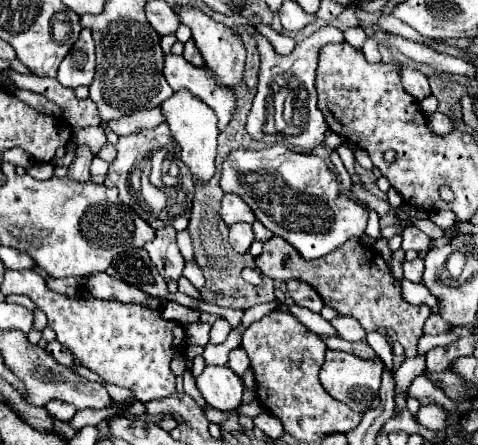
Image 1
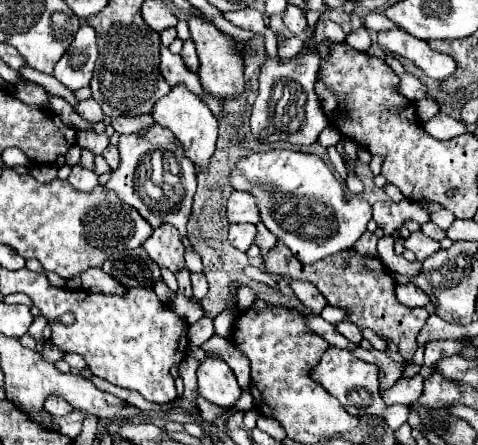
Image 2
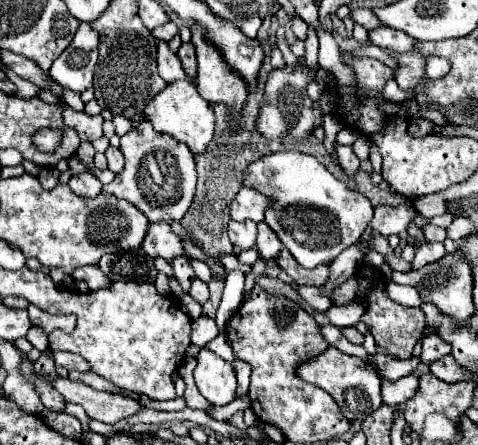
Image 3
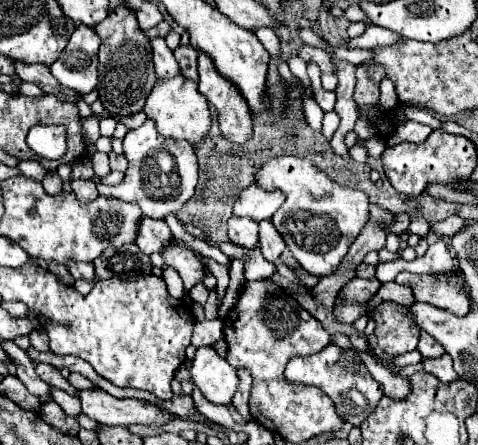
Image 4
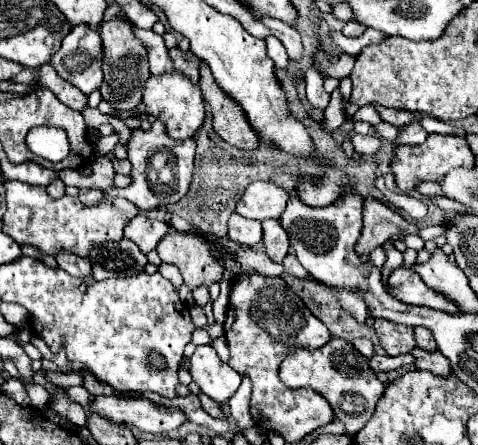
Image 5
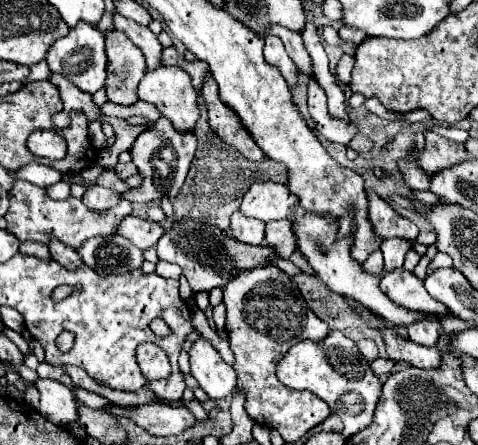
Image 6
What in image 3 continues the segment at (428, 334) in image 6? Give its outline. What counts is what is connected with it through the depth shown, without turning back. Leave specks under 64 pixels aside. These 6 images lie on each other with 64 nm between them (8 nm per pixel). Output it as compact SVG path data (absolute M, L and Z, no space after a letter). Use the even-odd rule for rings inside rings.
M426 336L424 342L422 342L422 354L420 354L420 358L422 358L424 364L432 364L438 358L450 354L450 350L452 350L450 344L444 342L444 340L440 340L440 336Z

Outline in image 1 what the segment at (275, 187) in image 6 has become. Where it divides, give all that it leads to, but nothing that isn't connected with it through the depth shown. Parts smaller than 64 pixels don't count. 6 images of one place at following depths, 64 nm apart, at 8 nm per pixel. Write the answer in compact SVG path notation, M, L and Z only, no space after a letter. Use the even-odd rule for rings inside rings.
M224 194L220 216L226 226L232 226L236 222L252 224L256 220L252 216L252 210L248 208L248 204L244 204L244 200L240 200L240 196L232 196L232 194Z

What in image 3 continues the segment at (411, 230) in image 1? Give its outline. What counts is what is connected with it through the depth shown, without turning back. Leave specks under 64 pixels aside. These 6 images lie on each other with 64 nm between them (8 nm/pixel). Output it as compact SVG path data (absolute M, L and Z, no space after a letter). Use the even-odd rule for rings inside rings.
M414 242L412 246L414 246L414 250L416 250L416 258L414 258L414 262L412 262L414 270L422 268L424 264L430 264L430 260L440 260L440 256L446 254L442 242L426 242L426 244Z

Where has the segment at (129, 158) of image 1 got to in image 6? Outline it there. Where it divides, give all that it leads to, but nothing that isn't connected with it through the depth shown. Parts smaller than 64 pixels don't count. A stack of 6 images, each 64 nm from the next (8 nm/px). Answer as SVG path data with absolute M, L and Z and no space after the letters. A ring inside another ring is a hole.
M158 118L152 124L150 130L142 132L136 138L136 142L134 142L134 146L130 150L132 162L136 164L138 174L142 178L142 186L130 188L128 192L122 192L120 196L124 200L138 202L138 204L150 204L150 202L158 202L162 198L170 198L172 200L176 194L180 194L180 190L184 186L184 180L188 176L194 152L196 152L196 136L192 132L178 134L172 128L172 124L168 124L168 120Z

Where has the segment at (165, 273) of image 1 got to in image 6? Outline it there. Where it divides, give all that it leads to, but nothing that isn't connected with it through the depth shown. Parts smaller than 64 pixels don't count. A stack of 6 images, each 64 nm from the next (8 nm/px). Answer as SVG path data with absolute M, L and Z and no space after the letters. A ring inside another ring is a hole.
M126 216L122 220L120 228L118 228L118 234L132 240L140 250L156 246L156 242L160 240L160 236L164 232L166 230L158 222L144 220L144 218L138 218L138 216Z

